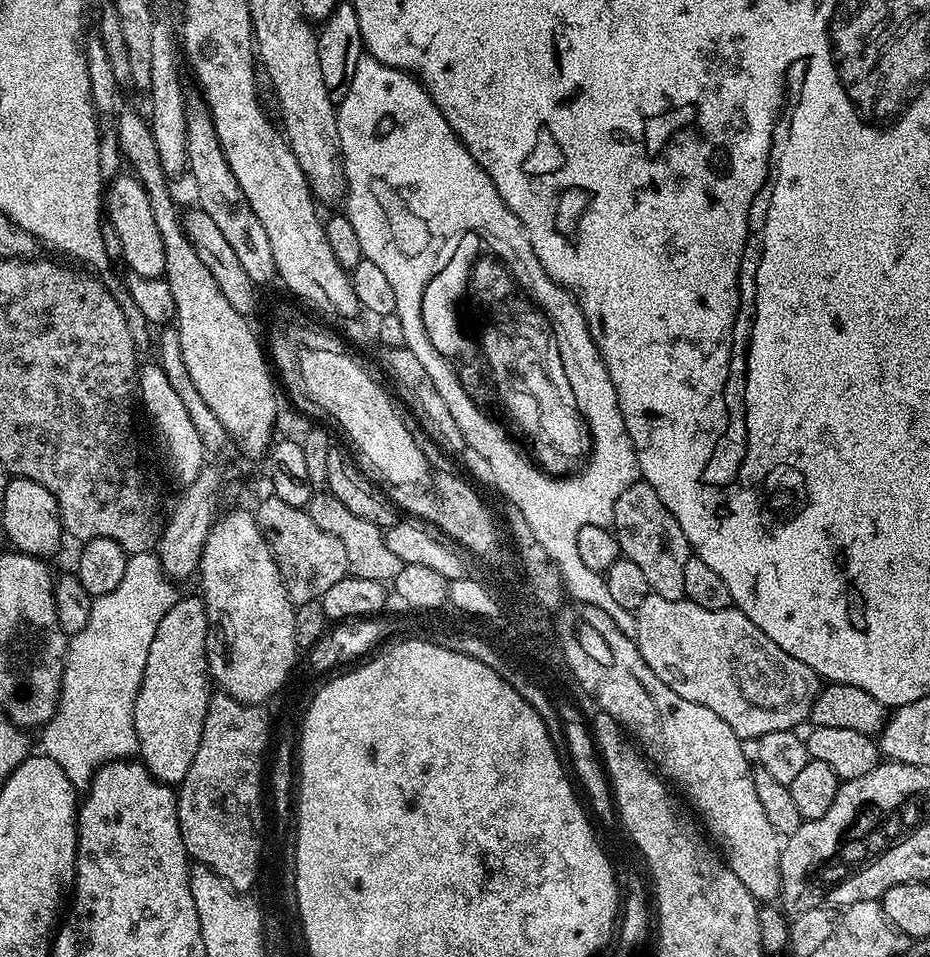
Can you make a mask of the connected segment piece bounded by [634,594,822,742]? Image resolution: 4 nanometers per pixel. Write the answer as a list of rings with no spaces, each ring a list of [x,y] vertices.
[[[649,594],[635,613],[634,639],[646,666],[650,666],[650,670],[654,670],[674,694],[682,694],[682,698],[689,702],[698,702],[698,706],[706,706],[706,710],[718,714],[718,718],[722,718],[741,741],[755,742],[762,734],[774,730],[795,729],[800,726],[796,724],[811,717],[812,703],[822,687],[820,677],[806,666],[806,662],[790,658],[778,642],[766,638],[766,634],[762,634],[762,630],[758,630],[758,626],[754,626],[754,622],[735,606],[726,610],[702,610],[702,606],[694,606],[689,600],[671,600]]]

